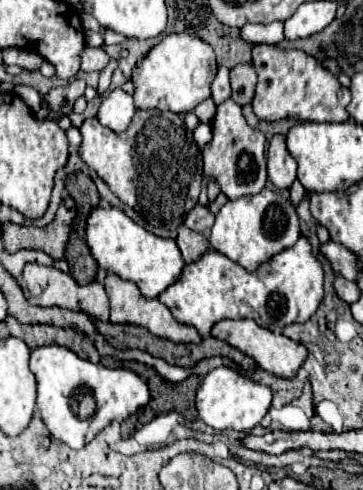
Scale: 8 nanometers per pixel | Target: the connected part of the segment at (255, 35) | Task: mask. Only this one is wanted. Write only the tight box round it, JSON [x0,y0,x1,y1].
[241,22,283,44]

